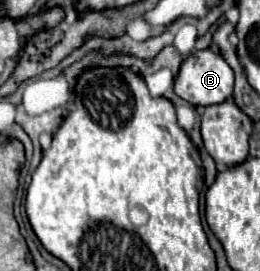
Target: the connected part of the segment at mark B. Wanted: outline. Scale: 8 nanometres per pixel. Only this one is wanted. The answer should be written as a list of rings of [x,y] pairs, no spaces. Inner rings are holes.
[[[200,50],[190,54],[178,72],[174,92],[194,104],[210,106],[232,98],[234,72],[220,54],[212,50]]]

